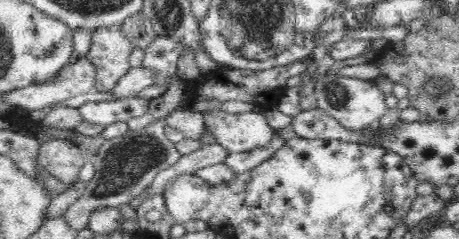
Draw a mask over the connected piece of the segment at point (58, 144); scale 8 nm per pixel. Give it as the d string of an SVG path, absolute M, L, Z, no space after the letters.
M57 138L41 143L38 162L56 180L72 186L80 180L80 171L86 163L86 158L76 145Z

